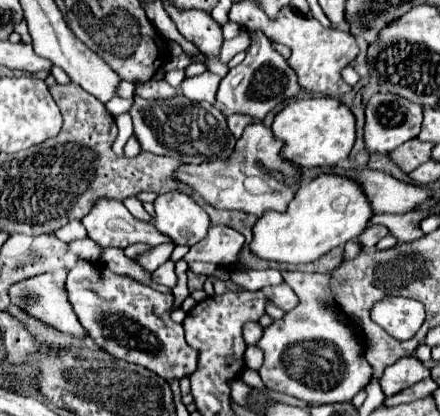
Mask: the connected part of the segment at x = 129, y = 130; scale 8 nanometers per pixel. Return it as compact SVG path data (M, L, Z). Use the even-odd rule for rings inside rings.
M128 113L120 114L115 117L115 124L118 128L118 134L112 149L118 156L124 156L124 146L128 139L133 135L132 118Z

